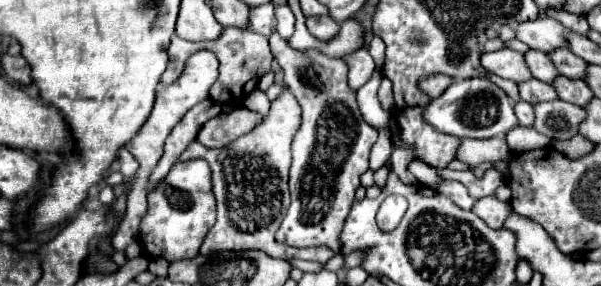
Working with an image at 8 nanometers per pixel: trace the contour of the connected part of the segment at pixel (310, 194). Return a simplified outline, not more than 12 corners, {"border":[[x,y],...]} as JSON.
{"border":[[270,49],[302,107],[276,241],[340,249],[378,137],[342,59]]}

